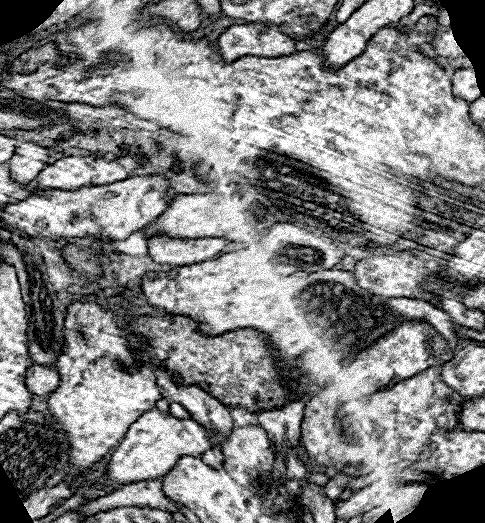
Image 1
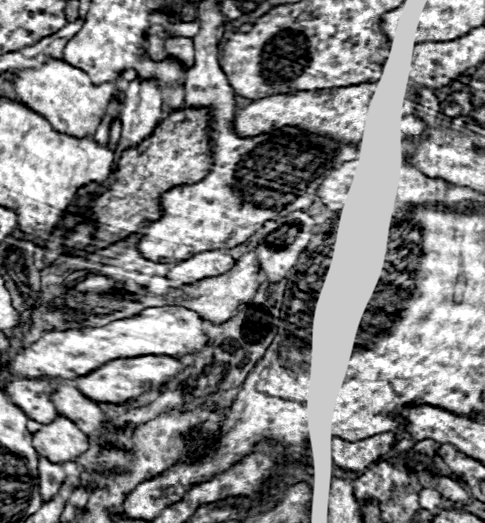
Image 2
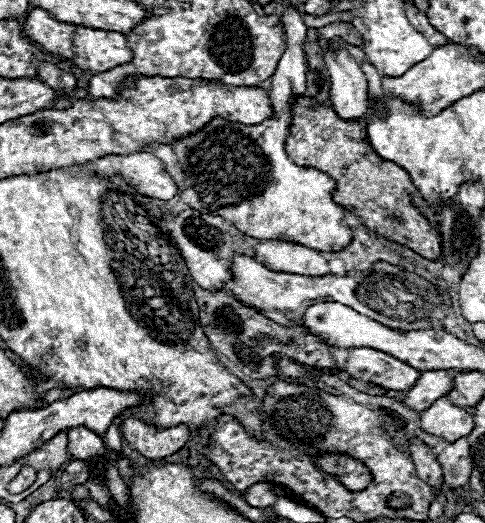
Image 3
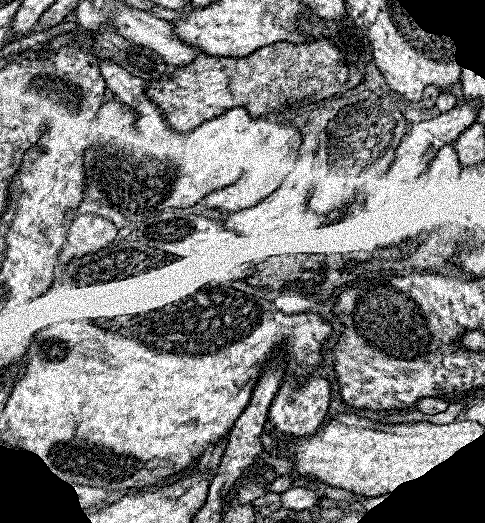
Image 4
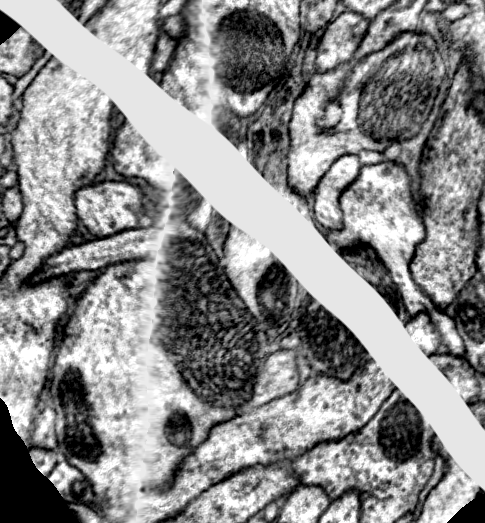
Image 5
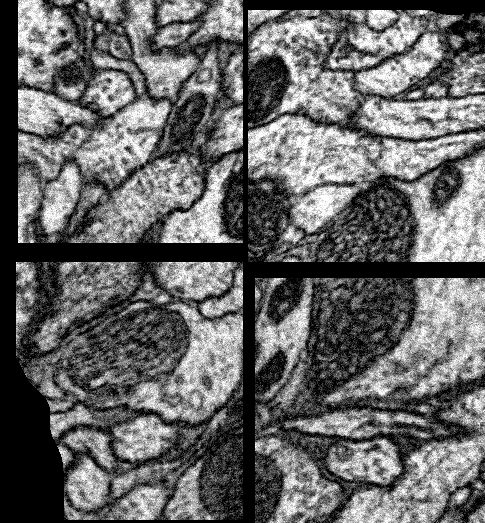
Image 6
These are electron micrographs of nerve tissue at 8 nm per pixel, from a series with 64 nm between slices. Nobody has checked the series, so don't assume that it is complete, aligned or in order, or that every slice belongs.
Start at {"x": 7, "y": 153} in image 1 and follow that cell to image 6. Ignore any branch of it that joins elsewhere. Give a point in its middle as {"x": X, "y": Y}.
{"x": 88, "y": 483}

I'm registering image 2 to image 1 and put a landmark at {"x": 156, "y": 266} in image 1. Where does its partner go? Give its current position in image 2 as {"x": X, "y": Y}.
{"x": 170, "y": 268}

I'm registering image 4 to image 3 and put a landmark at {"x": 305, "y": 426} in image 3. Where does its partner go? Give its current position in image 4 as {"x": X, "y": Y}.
{"x": 401, "y": 331}

